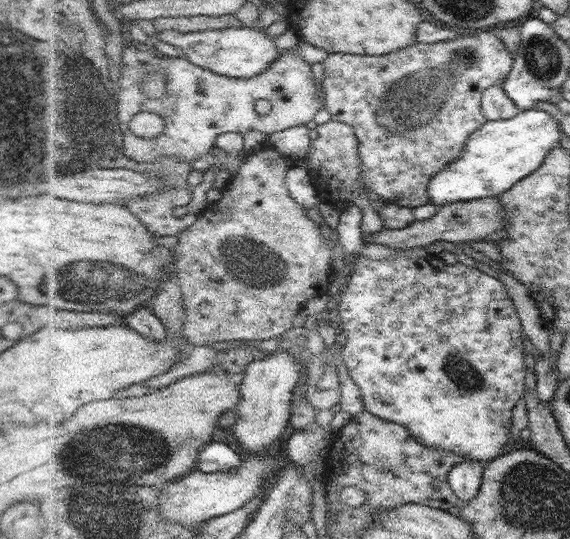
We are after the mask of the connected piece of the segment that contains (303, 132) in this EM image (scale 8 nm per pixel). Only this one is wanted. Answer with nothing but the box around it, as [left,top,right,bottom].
[270,125,312,159]

